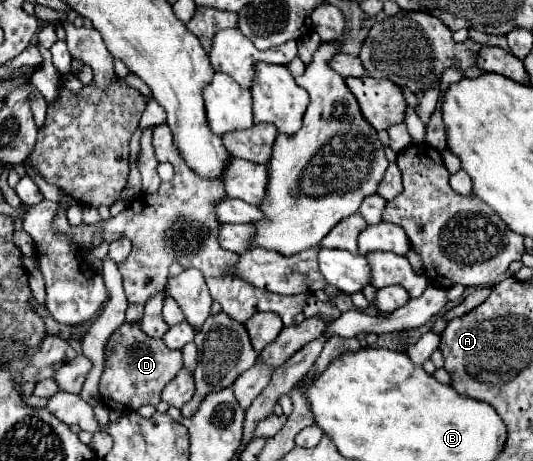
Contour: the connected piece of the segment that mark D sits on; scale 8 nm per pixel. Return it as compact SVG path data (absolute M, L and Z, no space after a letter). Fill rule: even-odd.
M123 323L105 343L105 369L99 381L101 403L107 409L135 411L141 405L153 405L161 401L163 387L181 371L181 351L169 349L163 339L153 339L141 331L139 323Z

